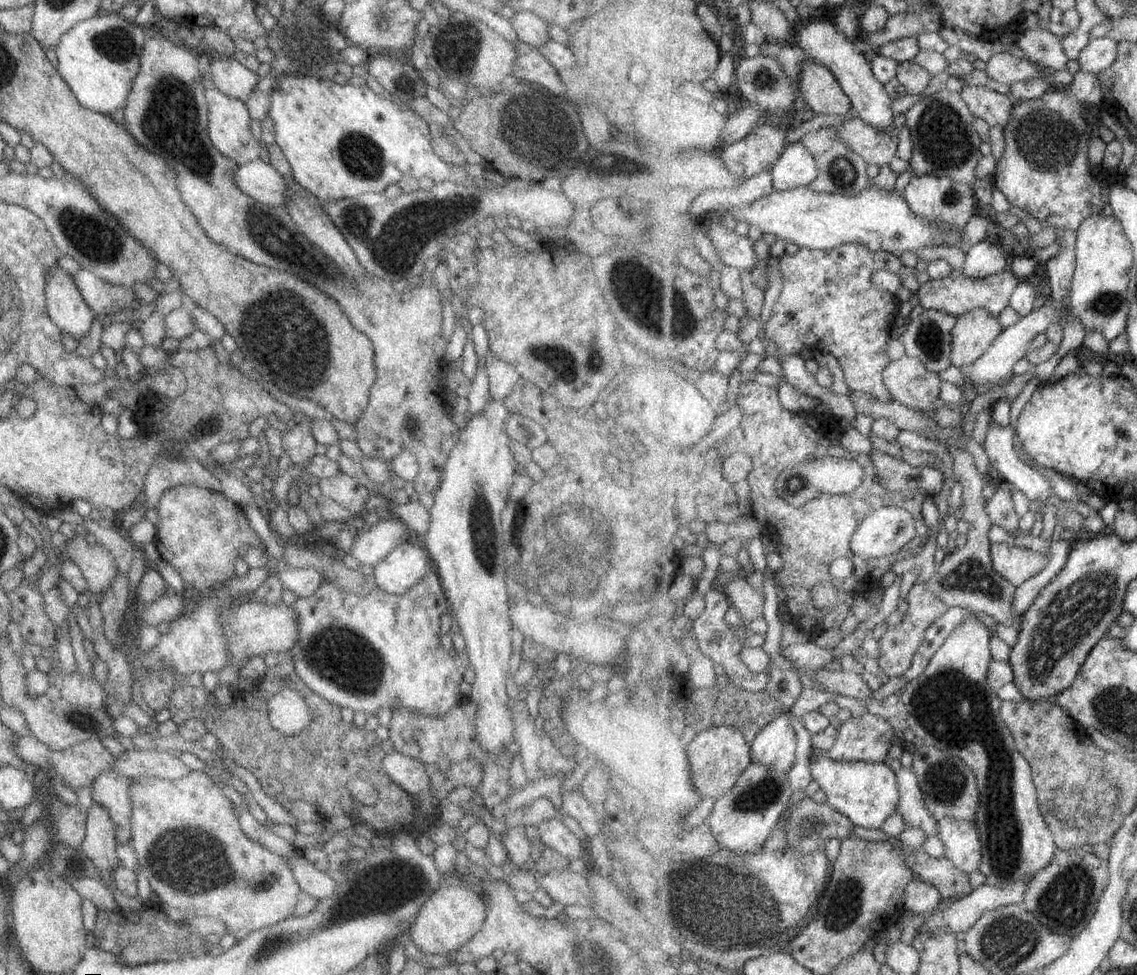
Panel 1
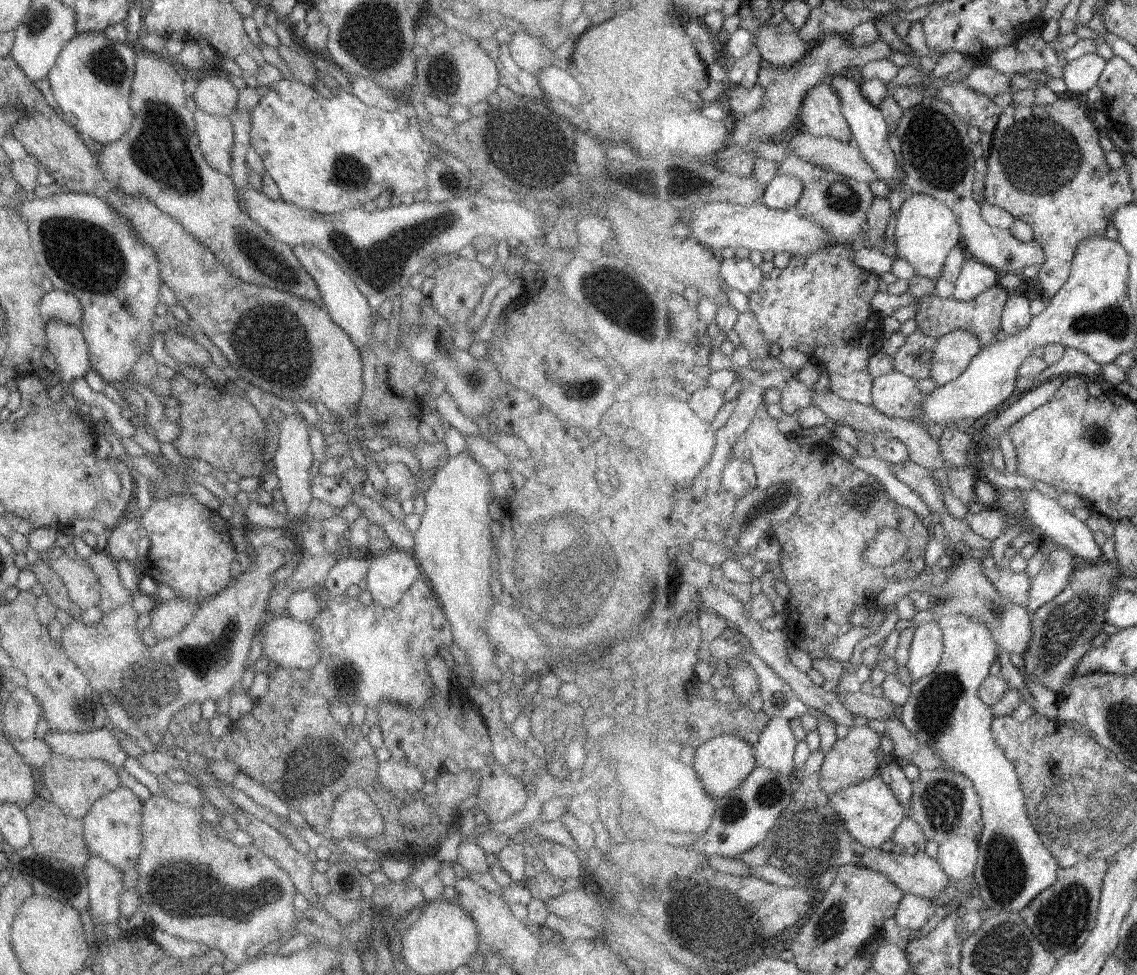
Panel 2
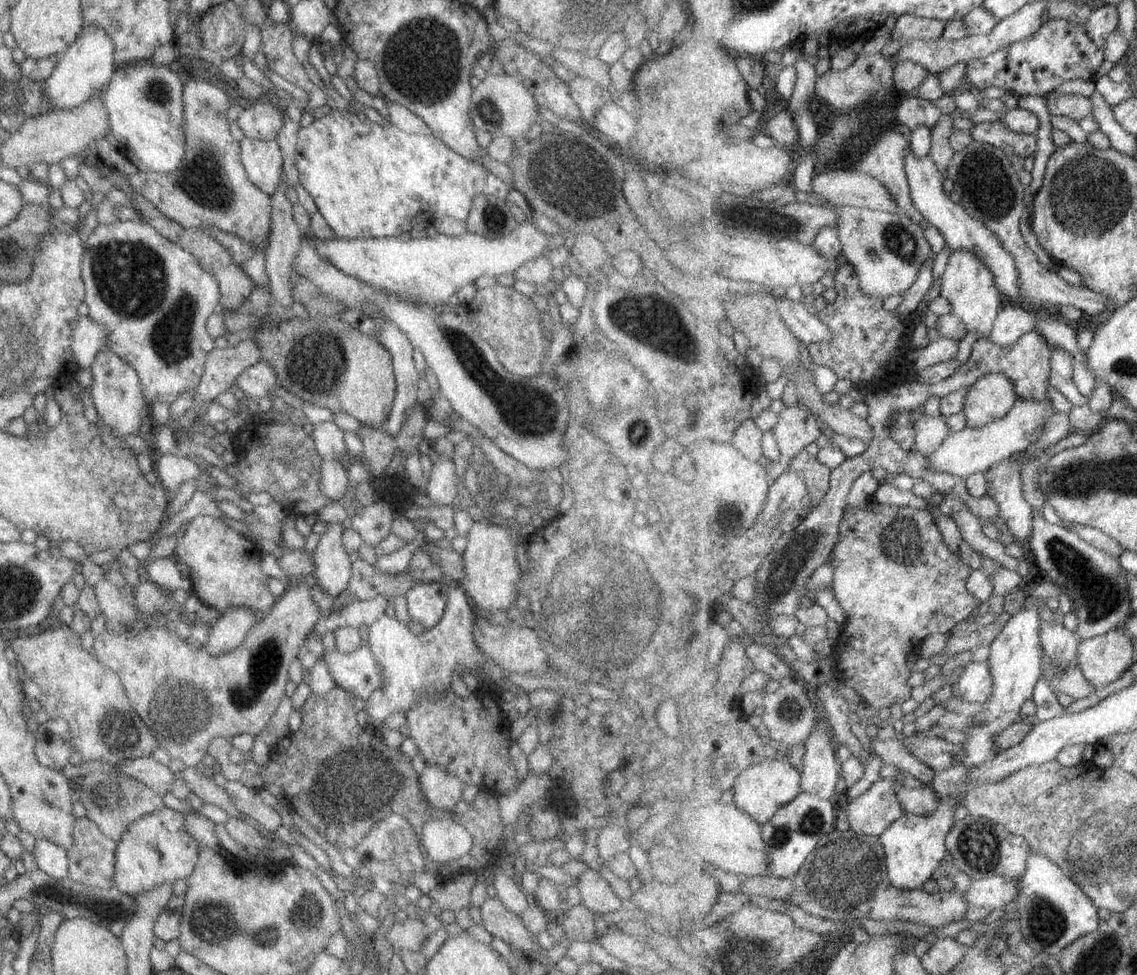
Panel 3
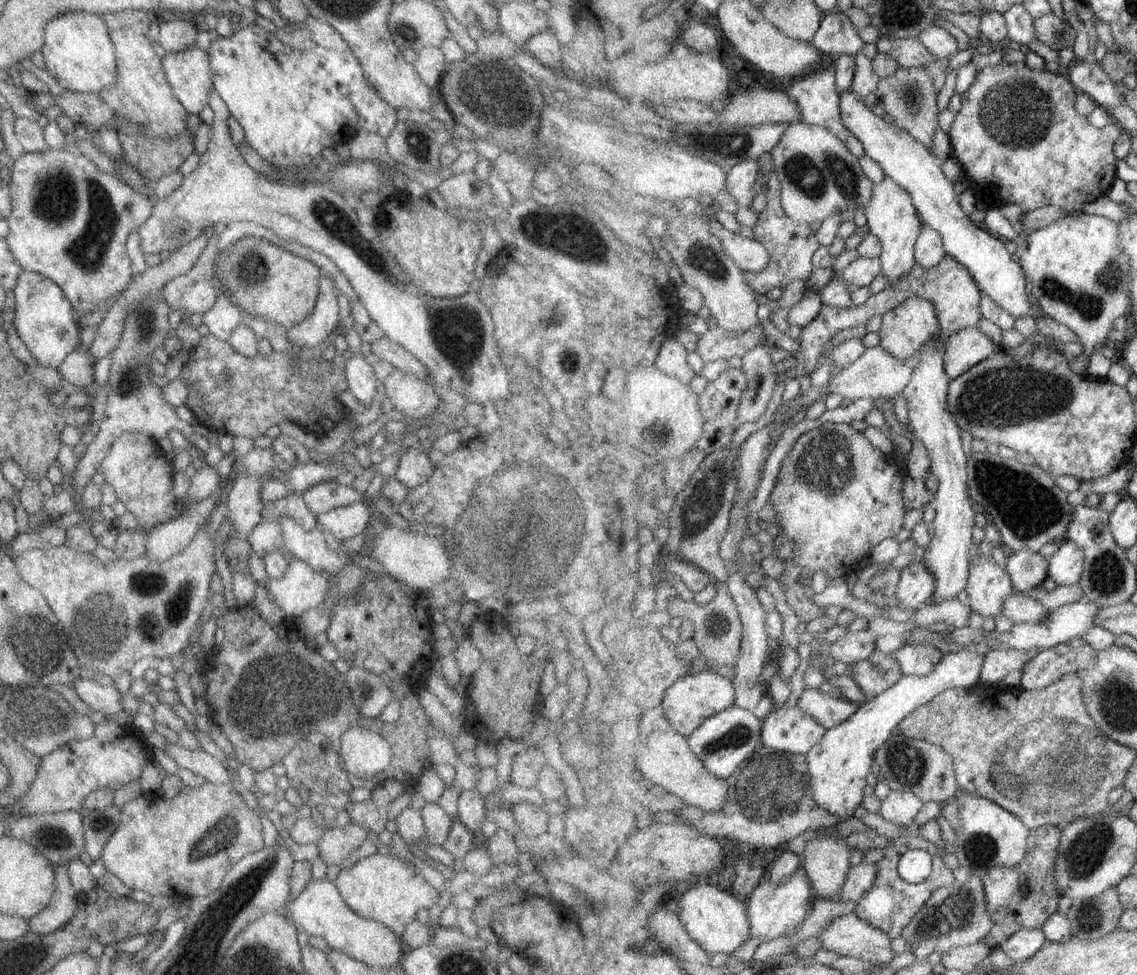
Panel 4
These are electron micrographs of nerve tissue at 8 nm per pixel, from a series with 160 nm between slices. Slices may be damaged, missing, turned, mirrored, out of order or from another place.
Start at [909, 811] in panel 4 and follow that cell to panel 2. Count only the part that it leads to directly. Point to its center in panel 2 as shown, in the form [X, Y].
[959, 857]

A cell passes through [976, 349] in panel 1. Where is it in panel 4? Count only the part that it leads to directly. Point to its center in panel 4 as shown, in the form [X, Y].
[904, 332]

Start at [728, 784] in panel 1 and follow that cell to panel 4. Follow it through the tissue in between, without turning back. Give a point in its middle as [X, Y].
[689, 703]

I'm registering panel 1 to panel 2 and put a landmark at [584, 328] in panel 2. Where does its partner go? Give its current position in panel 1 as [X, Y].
[591, 310]

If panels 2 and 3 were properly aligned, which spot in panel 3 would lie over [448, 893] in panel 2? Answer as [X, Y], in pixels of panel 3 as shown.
[484, 924]

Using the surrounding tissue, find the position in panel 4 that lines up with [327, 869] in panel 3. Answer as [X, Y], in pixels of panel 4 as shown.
[253, 788]

